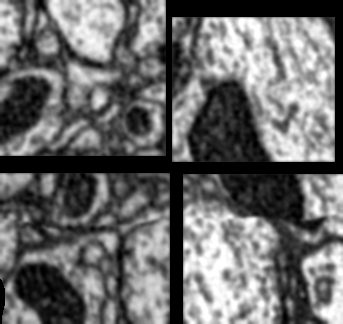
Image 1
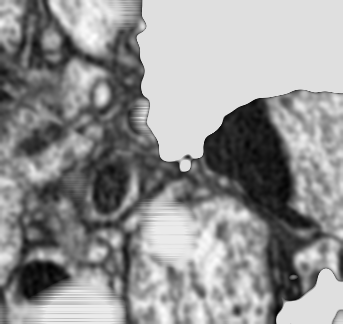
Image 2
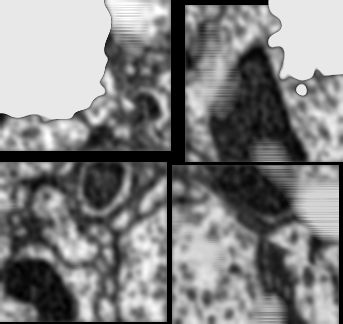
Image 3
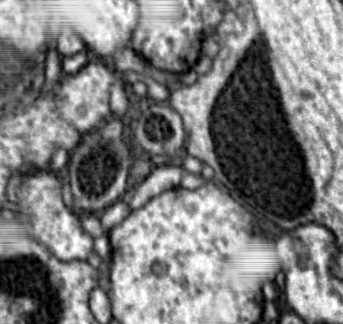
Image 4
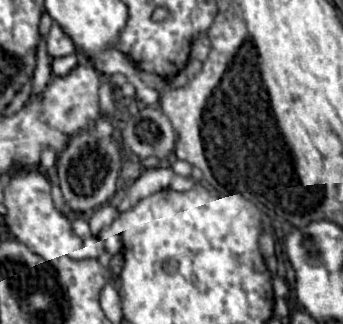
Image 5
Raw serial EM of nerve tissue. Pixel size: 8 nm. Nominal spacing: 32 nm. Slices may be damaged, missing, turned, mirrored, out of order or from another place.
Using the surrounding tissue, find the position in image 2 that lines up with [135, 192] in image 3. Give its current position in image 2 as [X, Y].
[145, 194]

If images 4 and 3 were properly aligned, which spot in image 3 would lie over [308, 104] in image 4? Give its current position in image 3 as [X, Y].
[310, 100]

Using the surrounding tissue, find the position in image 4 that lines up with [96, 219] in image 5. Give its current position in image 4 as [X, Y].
[107, 217]

